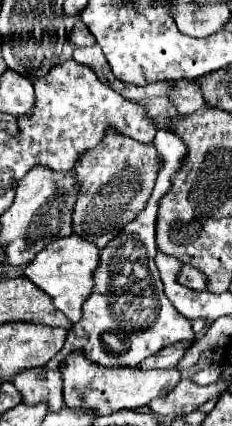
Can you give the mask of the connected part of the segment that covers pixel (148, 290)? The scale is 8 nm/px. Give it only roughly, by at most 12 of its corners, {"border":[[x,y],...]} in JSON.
{"border":[[159,129],[145,209],[101,251],[81,321],[45,369],[81,351],[135,367],[191,341],[153,261],[157,203],[183,143]]}

